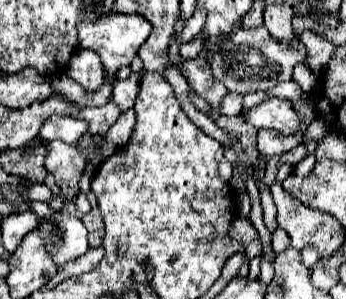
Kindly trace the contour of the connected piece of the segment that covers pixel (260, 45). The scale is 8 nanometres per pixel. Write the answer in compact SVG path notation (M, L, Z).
M264 27L258 29L236 29L236 33L228 35L216 49L212 59L212 71L218 81L226 85L228 91L246 95L252 91L266 91L280 81L292 79L292 69L298 63L304 63L308 57L306 47L302 43L288 45L272 39Z

